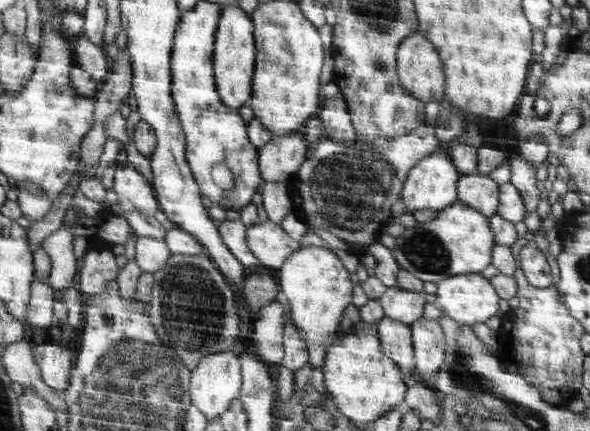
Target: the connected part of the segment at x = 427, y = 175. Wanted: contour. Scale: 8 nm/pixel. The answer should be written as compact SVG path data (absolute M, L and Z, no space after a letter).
M432 154L411 169L407 180L404 181L403 196L407 211L420 210L420 208L430 208L430 210L441 211L444 207L450 206L456 200L456 182L459 182L459 170L454 168L452 160L440 154Z

